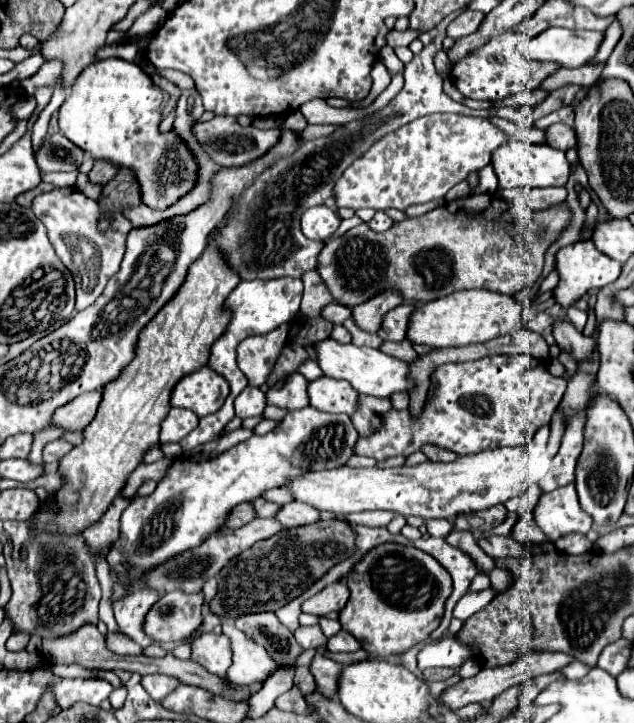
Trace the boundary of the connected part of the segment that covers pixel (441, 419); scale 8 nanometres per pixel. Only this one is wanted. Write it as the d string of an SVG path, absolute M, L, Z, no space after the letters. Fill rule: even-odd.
M500 355L466 363L448 363L442 365L432 379L436 381L436 397L424 405L420 419L412 419L410 411L392 409L378 431L358 439L354 449L356 455L374 457L376 461L396 455L408 457L428 441L458 455L526 445L540 427L550 423L566 391L564 377L554 377L546 365L542 367L528 355Z

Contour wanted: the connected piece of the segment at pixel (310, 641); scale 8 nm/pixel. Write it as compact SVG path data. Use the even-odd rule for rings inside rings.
M314 625L314 627L298 627L294 637L296 637L296 641L300 643L302 649L326 647L326 643L328 643L328 637L320 631L318 625Z

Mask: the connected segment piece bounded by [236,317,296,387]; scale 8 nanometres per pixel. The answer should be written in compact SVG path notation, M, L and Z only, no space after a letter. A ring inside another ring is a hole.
M296 317L286 325L280 325L278 329L270 331L268 335L248 337L238 345L236 361L240 371L246 375L248 385L262 387L268 381L282 349L290 343L290 329L294 321Z

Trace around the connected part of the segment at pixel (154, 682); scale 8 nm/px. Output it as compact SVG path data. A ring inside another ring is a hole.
M144 675L142 677L142 685L144 685L144 689L148 691L148 695L154 701L162 701L180 683L174 677L168 677L168 675Z

